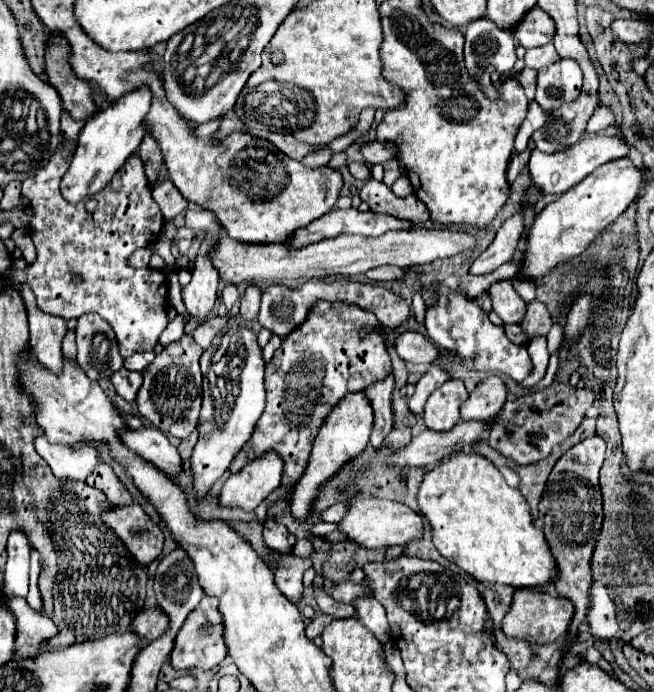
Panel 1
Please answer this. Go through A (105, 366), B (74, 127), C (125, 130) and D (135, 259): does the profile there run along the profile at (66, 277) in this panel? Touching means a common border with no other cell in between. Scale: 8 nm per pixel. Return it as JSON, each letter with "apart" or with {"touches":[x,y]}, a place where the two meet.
{"A":{"touches":[110,327]},"B":{"touches":[70,138]},"C":{"touches":[64,175]},"D":{"touches":[130,255]}}

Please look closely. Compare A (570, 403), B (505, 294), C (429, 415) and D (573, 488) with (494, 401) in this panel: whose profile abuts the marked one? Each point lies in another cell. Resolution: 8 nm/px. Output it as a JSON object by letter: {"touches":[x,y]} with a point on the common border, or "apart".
{"A":{"touches":[498,412]},"B":"apart","C":{"touches":[461,405]},"D":"apart"}

